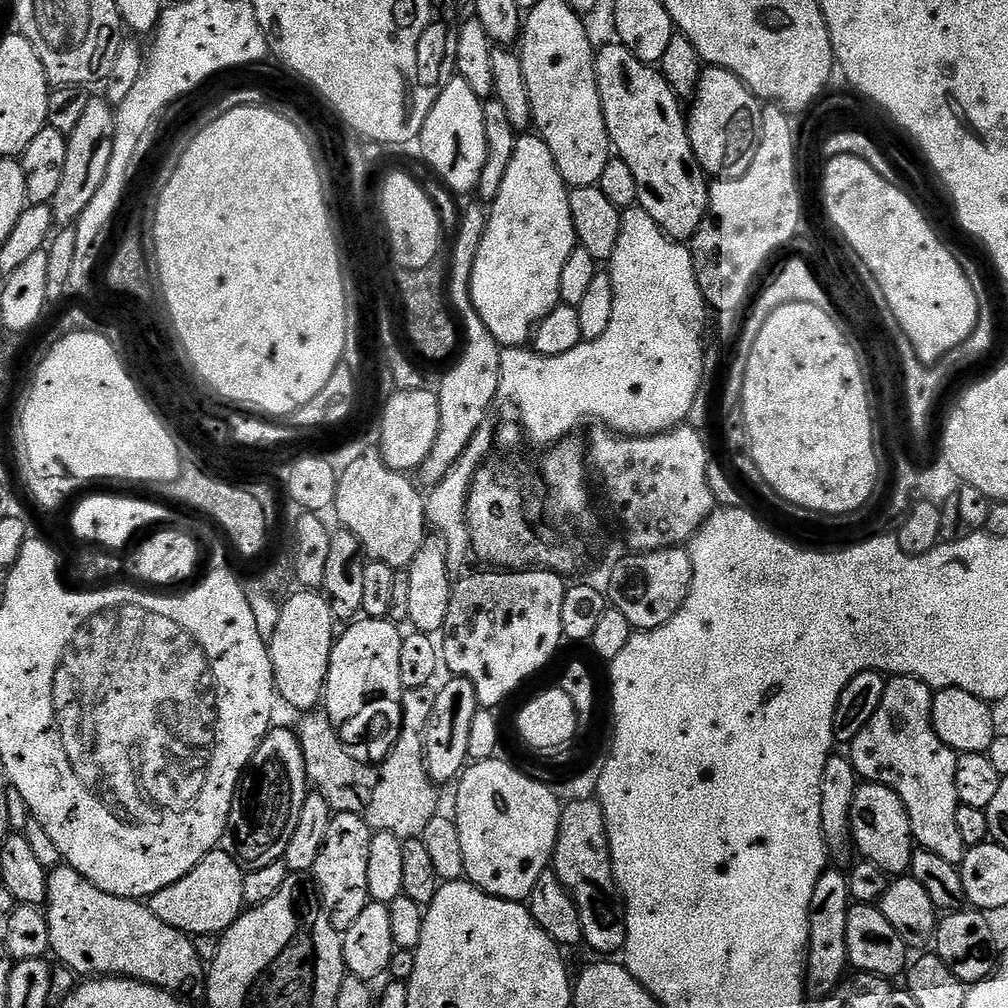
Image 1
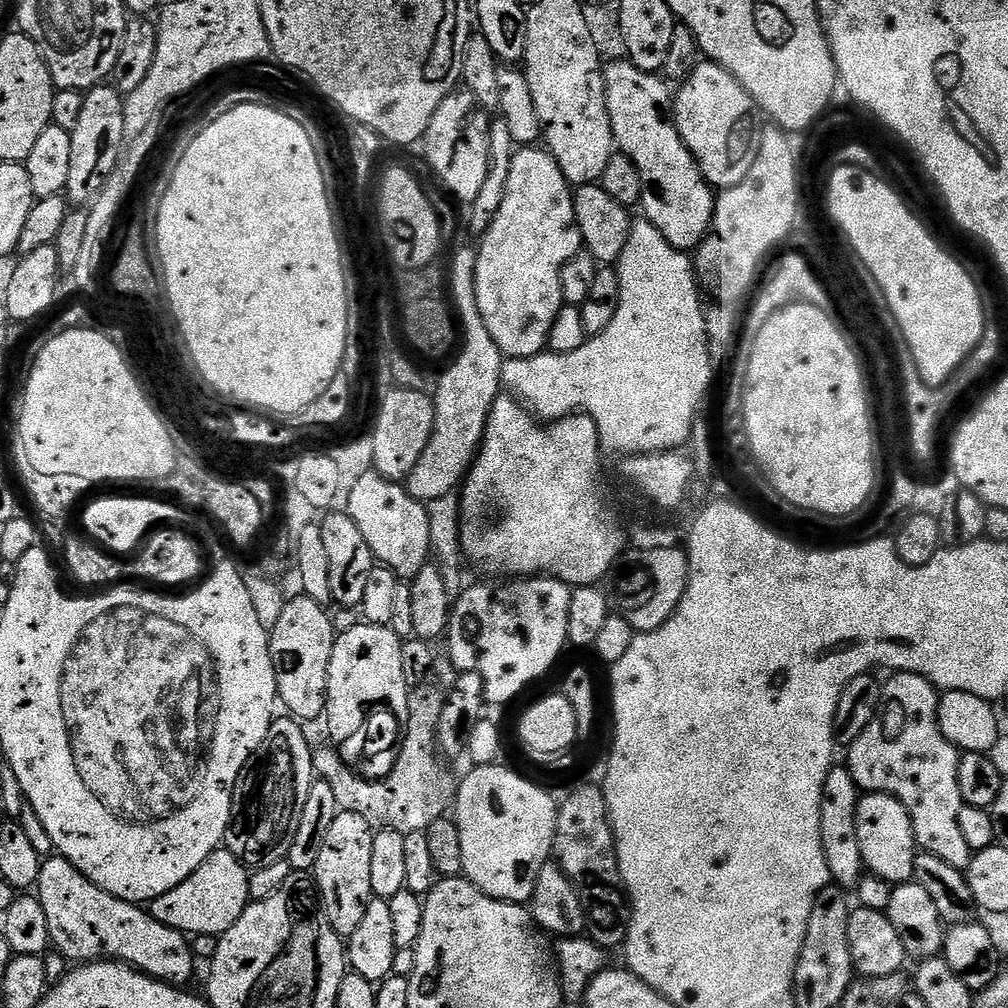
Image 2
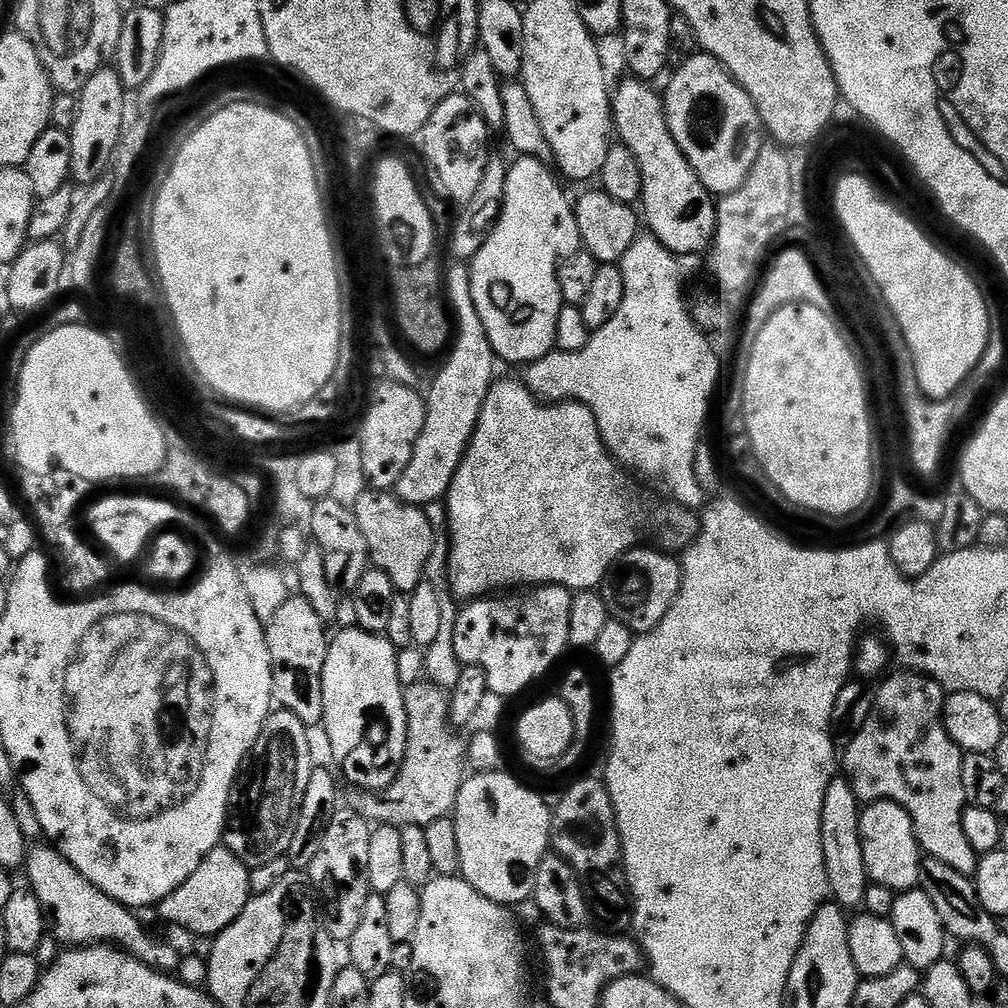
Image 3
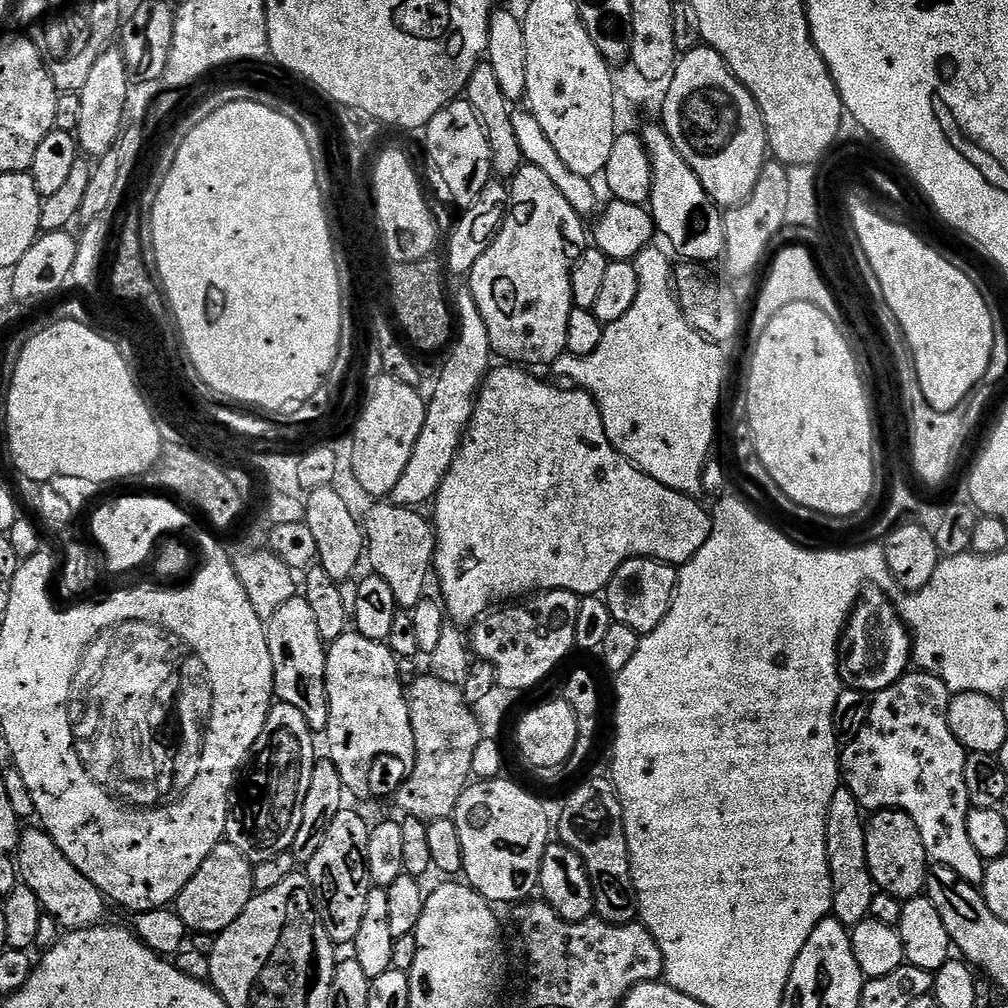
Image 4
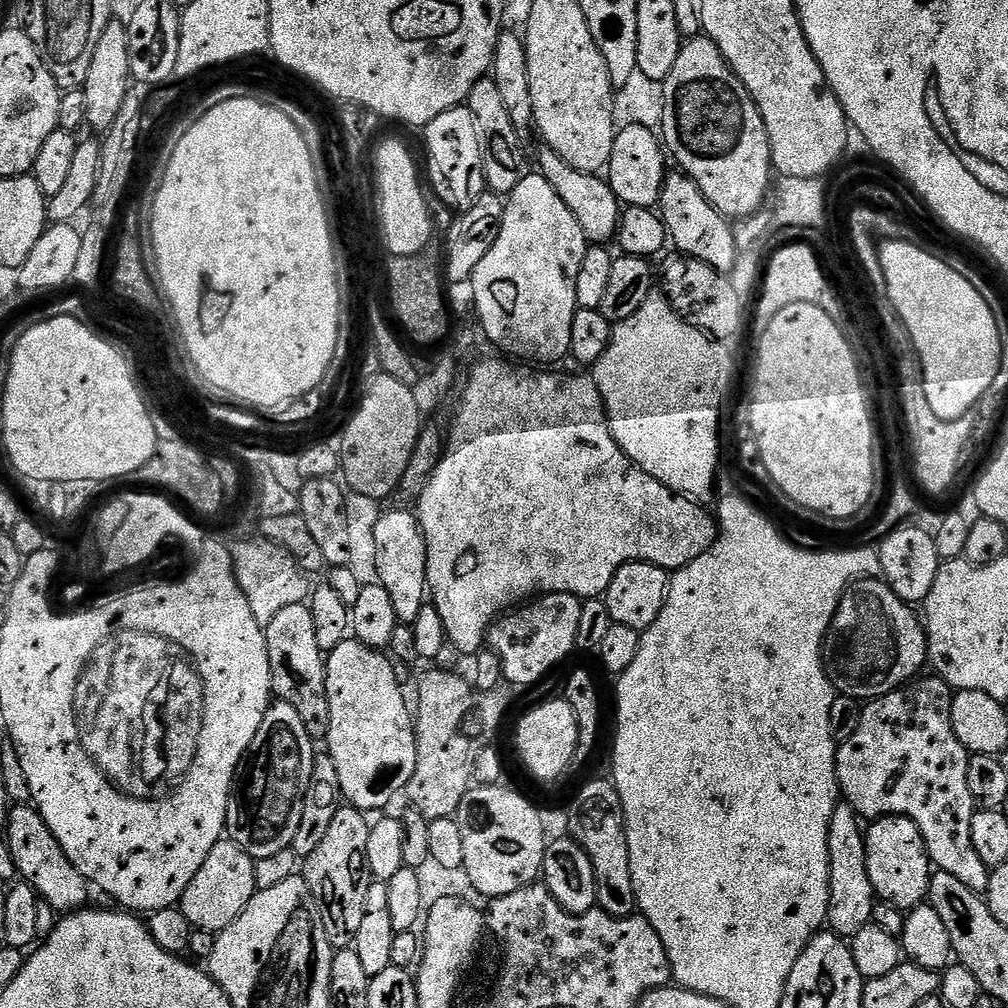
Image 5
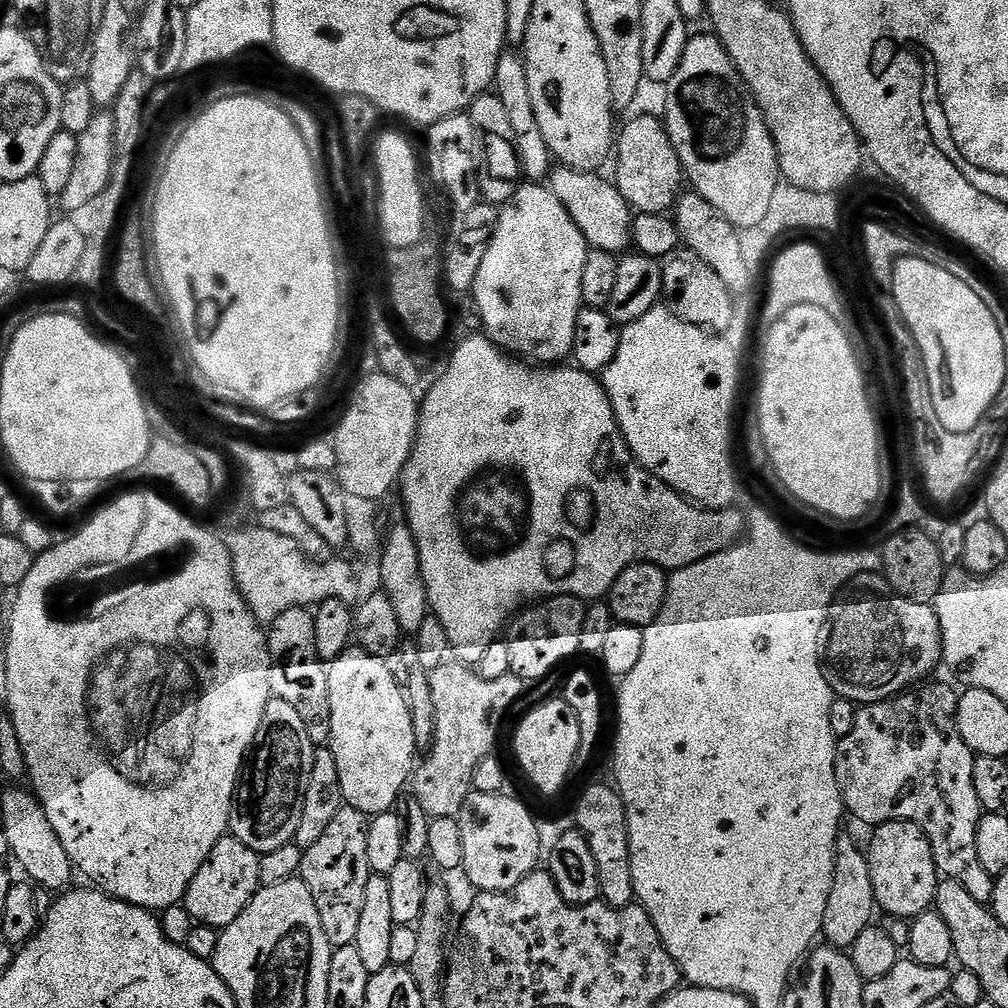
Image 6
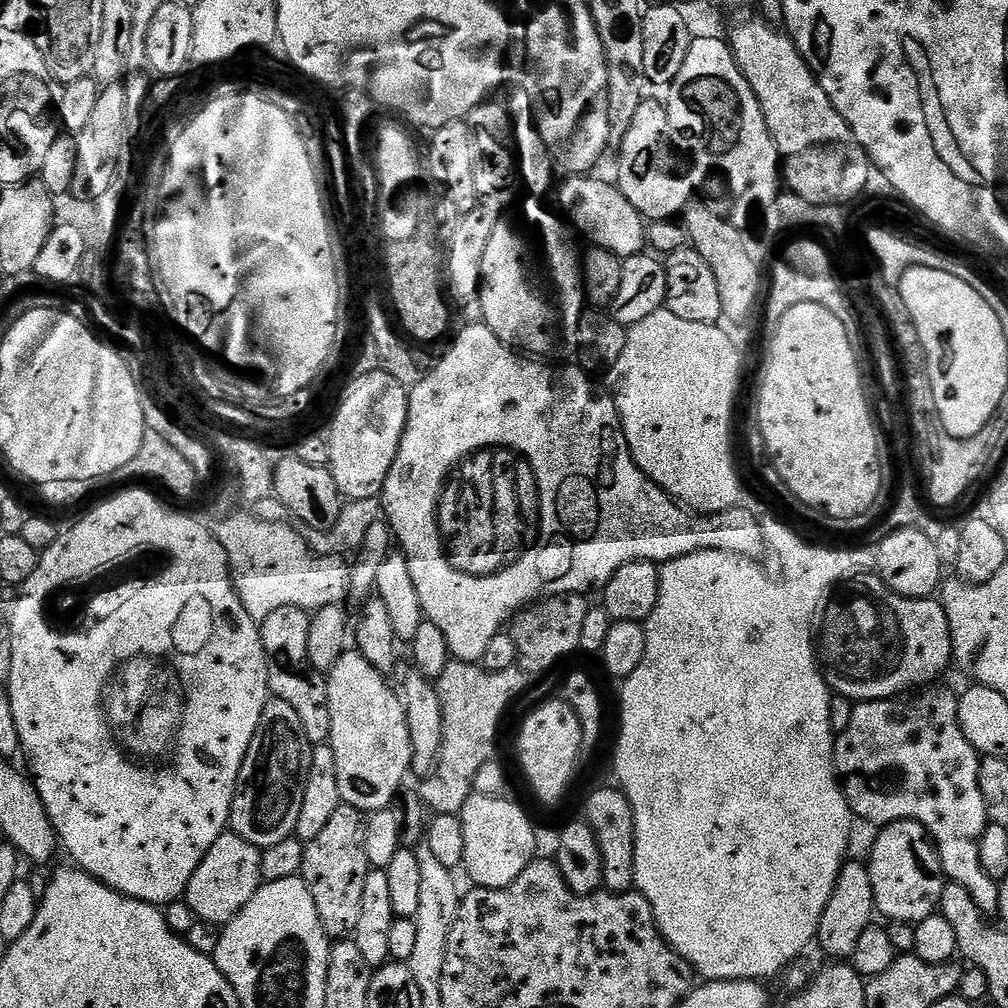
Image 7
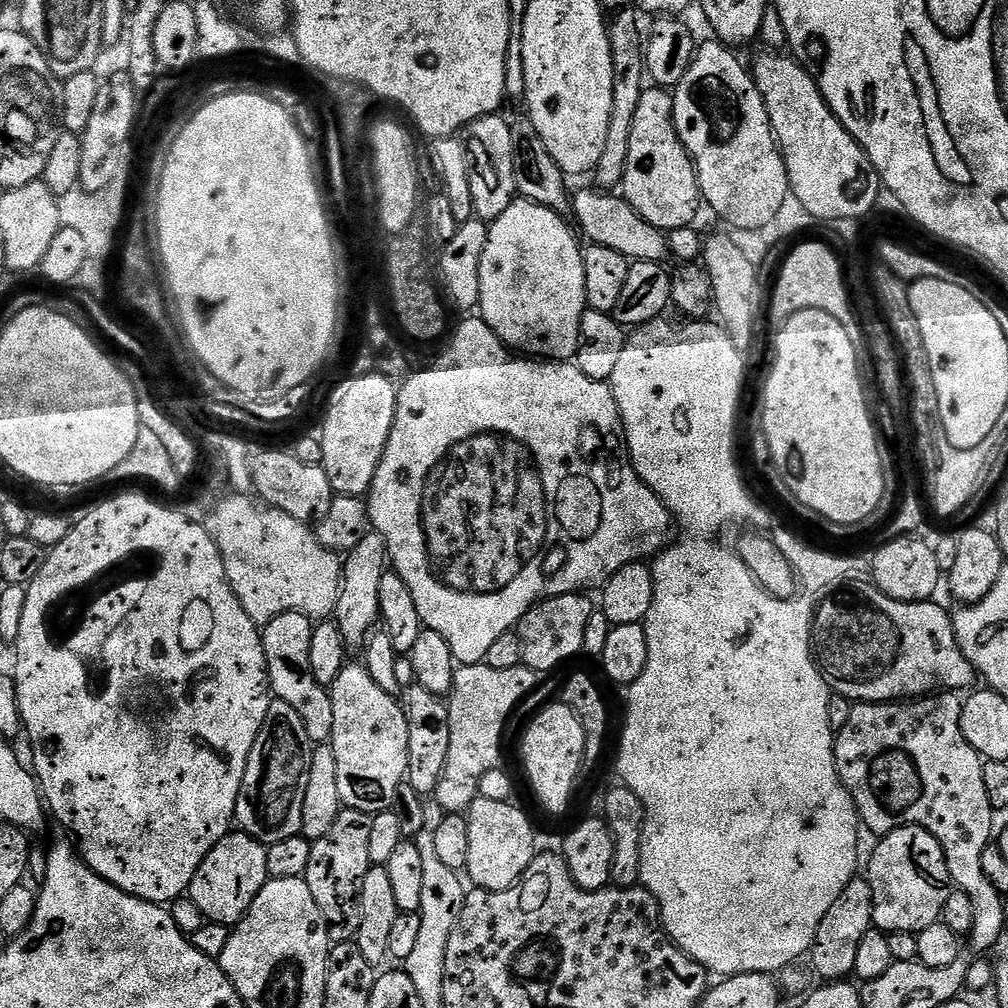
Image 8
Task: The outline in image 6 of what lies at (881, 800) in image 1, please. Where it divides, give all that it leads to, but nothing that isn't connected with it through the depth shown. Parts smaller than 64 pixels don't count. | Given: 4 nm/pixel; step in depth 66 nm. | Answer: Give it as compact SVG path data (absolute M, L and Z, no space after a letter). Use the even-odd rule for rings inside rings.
M891 820L879 825L872 836L872 845L867 845L866 855L870 866L870 882L874 882L874 894L877 905L885 908L888 916L915 918L933 907L936 898L936 887L940 885L941 877L936 871L934 854L926 834L917 824L909 820Z

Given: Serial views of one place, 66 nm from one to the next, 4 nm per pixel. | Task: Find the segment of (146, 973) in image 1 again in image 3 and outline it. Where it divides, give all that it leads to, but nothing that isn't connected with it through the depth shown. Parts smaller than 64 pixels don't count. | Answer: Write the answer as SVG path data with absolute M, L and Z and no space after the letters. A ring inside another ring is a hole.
M51 846L45 848L33 847L28 854L28 861L24 863L23 871L28 872L27 887L38 898L44 908L47 923L50 925L51 935L64 946L91 946L106 944L119 946L131 956L136 956L151 968L158 968L162 972L175 973L180 964L180 956L172 944L164 940L155 940L146 929L140 925L135 911L110 899L98 886L94 886L66 857Z

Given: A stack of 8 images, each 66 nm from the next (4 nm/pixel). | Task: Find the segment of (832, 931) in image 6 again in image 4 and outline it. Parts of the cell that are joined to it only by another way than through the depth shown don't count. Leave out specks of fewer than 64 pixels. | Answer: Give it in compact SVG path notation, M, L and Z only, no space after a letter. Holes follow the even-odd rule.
M843 786L834 794L834 802L830 802L830 814L826 818L826 850L832 875L831 915L851 930L869 919L870 902L874 902L878 889L868 869L865 809L861 808L858 798Z

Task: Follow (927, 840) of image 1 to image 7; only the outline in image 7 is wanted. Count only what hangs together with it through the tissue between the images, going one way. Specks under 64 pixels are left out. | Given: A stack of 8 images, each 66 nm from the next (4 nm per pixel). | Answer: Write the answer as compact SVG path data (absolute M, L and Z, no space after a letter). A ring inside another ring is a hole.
M928 686L915 694L890 700L865 700L857 703L850 714L850 726L834 740L836 770L853 813L875 826L913 820L928 831L940 854L945 877L970 894L974 906L986 918L1000 915L1000 884L982 870L980 843L990 823L990 805L978 786L980 753L970 746L958 722L959 695L948 688Z

